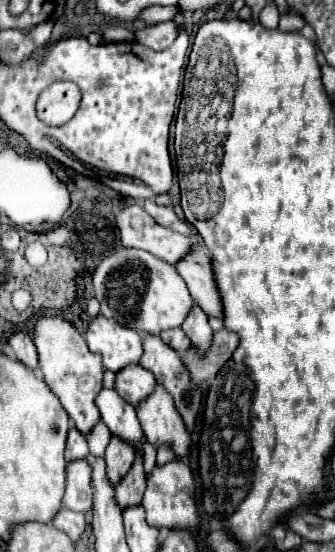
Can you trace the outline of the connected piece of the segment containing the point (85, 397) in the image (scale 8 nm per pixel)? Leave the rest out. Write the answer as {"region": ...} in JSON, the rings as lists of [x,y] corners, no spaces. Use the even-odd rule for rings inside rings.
{"region":[[[39,318],[35,324],[35,346],[39,352],[39,368],[43,372],[45,384],[59,398],[61,406],[69,414],[73,426],[81,434],[89,434],[95,424],[101,420],[99,408],[95,406],[95,398],[103,388],[105,366],[99,354],[91,354],[85,338],[63,318]]]}

